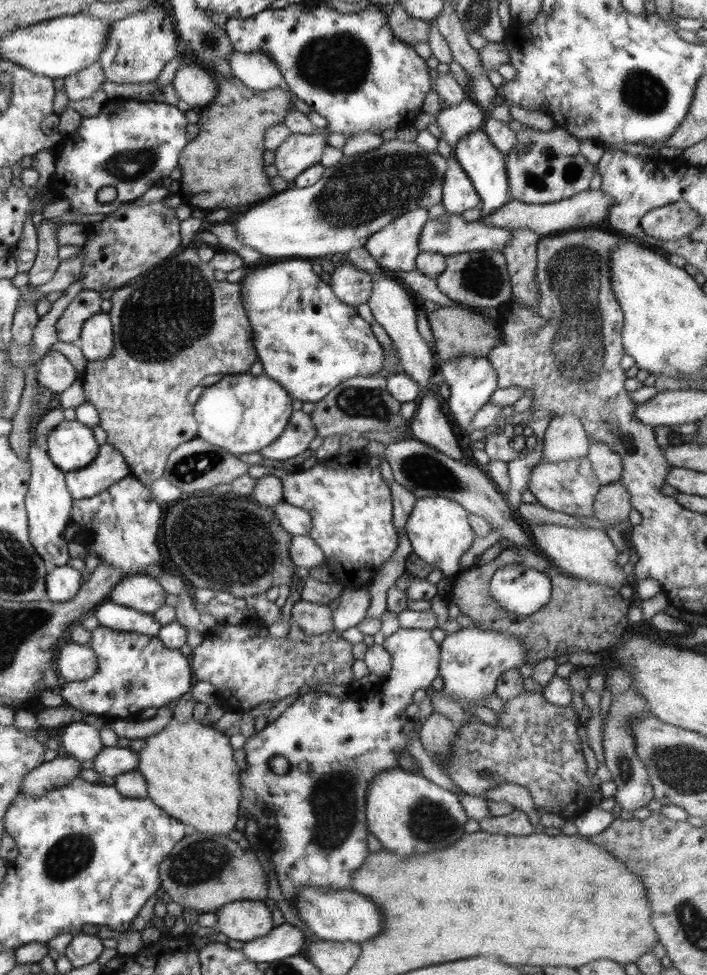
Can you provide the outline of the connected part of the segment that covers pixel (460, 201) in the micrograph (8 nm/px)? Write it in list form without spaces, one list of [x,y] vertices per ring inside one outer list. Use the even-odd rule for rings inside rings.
[[[448,158],[448,171],[443,176],[443,199],[448,213],[462,214],[470,208],[481,208],[481,200],[466,172],[455,158]]]

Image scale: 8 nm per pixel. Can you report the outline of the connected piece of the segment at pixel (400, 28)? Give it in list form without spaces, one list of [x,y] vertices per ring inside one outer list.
[[[394,4],[392,11],[386,16],[393,33],[402,42],[414,46],[418,42],[427,41],[431,21],[411,17],[400,4]]]

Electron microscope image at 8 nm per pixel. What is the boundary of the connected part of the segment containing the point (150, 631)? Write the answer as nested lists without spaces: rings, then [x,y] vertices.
[[[106,601],[94,613],[100,626],[126,633],[157,636],[161,625],[150,614]]]

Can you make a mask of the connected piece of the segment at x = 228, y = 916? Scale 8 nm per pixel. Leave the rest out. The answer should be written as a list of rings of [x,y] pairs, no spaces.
[[[265,901],[229,902],[216,912],[218,930],[232,940],[250,942],[269,934],[275,927]]]

